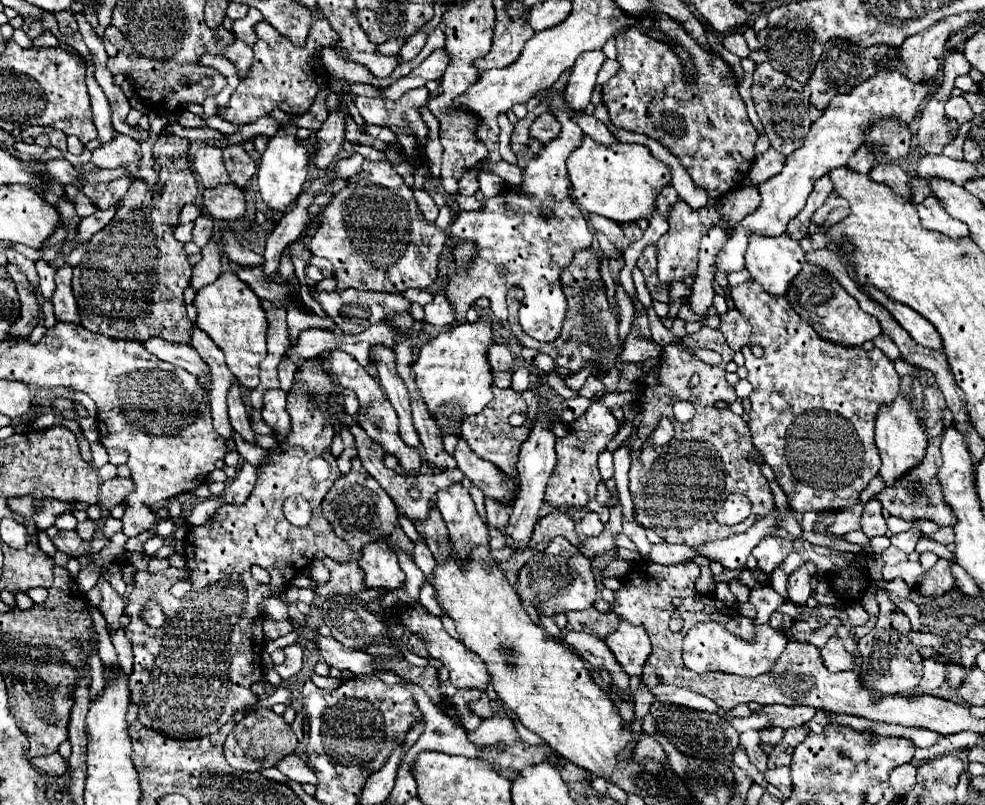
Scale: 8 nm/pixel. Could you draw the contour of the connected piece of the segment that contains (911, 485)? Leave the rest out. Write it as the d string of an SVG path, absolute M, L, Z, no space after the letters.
M934 437L928 441L926 457L922 459L922 463L912 467L912 471L906 471L902 475L902 479L896 479L896 485L886 485L878 493L882 507L890 515L900 517L900 519L910 521L910 523L916 519L930 519L942 527L956 523L956 515L952 515L952 509L948 507L948 503L944 503L944 495L940 495L940 483L936 479L940 463L942 463L942 459L940 459L940 437Z

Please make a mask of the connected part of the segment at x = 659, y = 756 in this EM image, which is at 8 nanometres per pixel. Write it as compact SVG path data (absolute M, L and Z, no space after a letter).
M642 733L642 739L638 741L638 745L632 753L632 759L654 759L662 765L668 765L668 759L666 759L662 745L654 737L650 737L648 733Z

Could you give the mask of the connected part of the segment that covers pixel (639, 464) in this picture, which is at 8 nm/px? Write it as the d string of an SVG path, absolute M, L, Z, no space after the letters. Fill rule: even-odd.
M702 327L698 333L682 337L680 343L664 345L658 371L660 385L642 385L642 389L638 389L640 403L648 403L644 407L648 419L656 419L658 425L660 417L666 417L674 425L674 439L670 443L632 449L632 467L628 471L636 521L646 529L654 529L666 543L700 547L708 539L724 539L734 533L744 533L750 525L720 525L716 521L718 495L742 493L750 497L752 519L760 519L768 515L768 511L774 511L772 489L760 471L764 459L760 459L760 453L752 447L752 435L746 421L730 409L714 409L716 401L732 403L736 399L734 387L730 387L724 377L724 365L732 361L732 357L734 351L728 347L722 331ZM696 349L718 351L722 355L722 363L718 367L702 363L694 353ZM680 399L690 401L696 409L694 419L688 423L678 423L674 419L672 405Z

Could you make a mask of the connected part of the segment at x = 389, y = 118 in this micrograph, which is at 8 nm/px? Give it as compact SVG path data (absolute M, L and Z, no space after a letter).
M420 87L420 89L410 89L408 93L404 93L398 101L390 101L390 99L370 99L370 97L356 97L356 107L358 107L358 111L360 111L360 115L364 117L364 121L366 123L370 123L370 125L386 125L386 127L390 127L394 133L396 133L396 137L398 137L398 141L400 141L400 145L402 145L402 153L406 155L406 159L410 161L410 163L414 163L414 161L418 161L418 159L424 159L424 155L426 155L426 143L428 143L428 127L426 127L426 123L424 123L424 119L422 119L422 107L428 103L428 99L430 99L430 91L426 89L426 87Z

